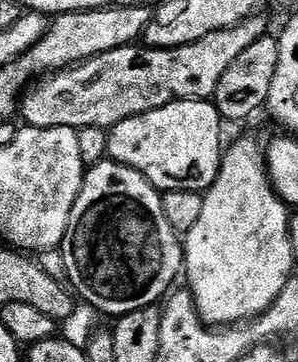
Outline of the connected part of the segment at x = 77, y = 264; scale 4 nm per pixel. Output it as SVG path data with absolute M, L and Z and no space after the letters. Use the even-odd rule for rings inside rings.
M102 160L98 162L97 165L90 166L86 169L85 178L82 181L82 190L79 192L78 199L75 200L74 207L71 208L70 223L67 224L66 236L59 247L61 255L63 256L65 276L68 285L72 287L75 291L76 297L80 299L81 302L82 300L90 302L95 309L102 310L105 314L120 316L135 312L139 308L158 305L158 303L170 293L171 287L174 285L172 282L176 280L177 274L179 278L179 275L183 270L183 242L175 232L175 228L171 228L171 224L167 224L167 216L163 216L161 195L162 191L157 190L152 186L138 170L131 168L130 166L124 166L119 162Z

